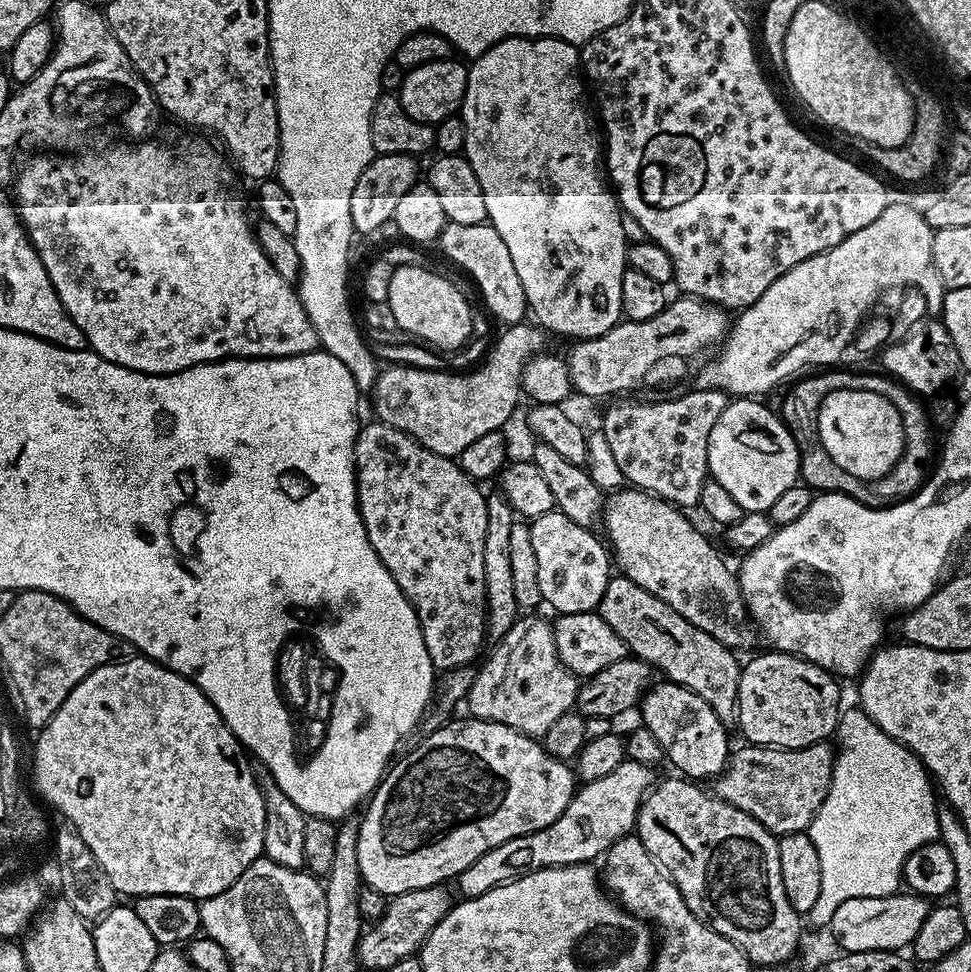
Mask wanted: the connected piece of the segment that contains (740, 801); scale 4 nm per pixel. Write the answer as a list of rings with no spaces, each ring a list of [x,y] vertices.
[[[821,742],[805,748],[762,748],[743,746],[731,753],[728,765],[715,777],[714,794],[720,800],[738,806],[779,838],[795,832],[807,832],[830,790],[836,752],[831,743]]]

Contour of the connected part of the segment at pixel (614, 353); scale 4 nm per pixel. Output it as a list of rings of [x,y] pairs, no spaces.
[[[684,294],[679,298],[681,300],[673,299],[662,314],[654,314],[654,318],[642,322],[624,318],[606,330],[606,334],[577,339],[573,343],[576,345],[566,353],[573,389],[584,396],[616,398],[631,393],[628,392],[631,388],[640,388],[645,369],[660,356],[692,352],[692,348],[708,339],[719,345],[730,327],[729,313],[719,304],[709,304],[694,296]]]

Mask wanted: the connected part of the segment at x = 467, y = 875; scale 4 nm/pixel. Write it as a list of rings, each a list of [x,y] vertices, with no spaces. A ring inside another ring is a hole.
[[[625,758],[615,770],[610,770],[610,774],[589,784],[581,783],[570,806],[566,806],[566,810],[553,824],[525,836],[510,838],[510,842],[502,842],[502,846],[482,854],[478,862],[455,877],[455,891],[460,891],[459,895],[464,898],[481,896],[491,888],[508,884],[538,868],[561,868],[599,861],[611,844],[635,829],[640,804],[654,784],[652,772],[649,765]]]

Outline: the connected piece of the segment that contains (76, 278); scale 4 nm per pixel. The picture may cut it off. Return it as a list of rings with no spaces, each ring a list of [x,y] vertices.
[[[192,140],[181,148],[144,144],[148,142],[128,143],[132,144],[120,144],[117,148],[106,149],[104,156],[100,152],[84,152],[76,157],[68,156],[72,154],[36,154],[14,176],[14,203],[24,222],[24,231],[46,266],[50,282],[66,314],[74,318],[78,330],[82,330],[82,334],[88,339],[88,348],[118,366],[126,366],[130,370],[151,376],[169,376],[199,364],[215,364],[218,360],[280,360],[283,356],[301,356],[317,351],[316,331],[308,321],[299,291],[292,289],[291,292],[288,289],[291,288],[289,281],[284,280],[282,274],[274,270],[274,266],[270,266],[270,258],[266,258],[262,246],[256,241],[253,225],[248,225],[243,202],[228,189],[229,165],[226,163],[225,153],[215,143],[207,144],[204,140]]]

